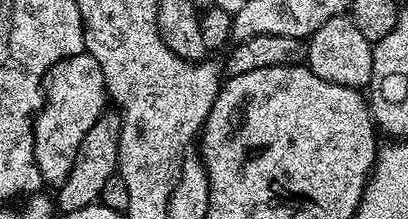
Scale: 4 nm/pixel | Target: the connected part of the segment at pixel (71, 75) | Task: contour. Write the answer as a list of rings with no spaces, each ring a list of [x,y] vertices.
[[[87,53],[72,55],[69,59],[59,61],[47,76],[47,86],[45,87],[45,103],[41,110],[37,112],[33,121],[33,152],[35,161],[39,165],[39,173],[50,188],[60,187],[63,181],[67,181],[67,173],[71,173],[71,165],[75,161],[75,153],[79,153],[79,145],[83,142],[83,137],[87,137],[87,132],[95,121],[107,109],[107,96],[105,93],[105,78],[103,69],[99,69],[99,61]]]

